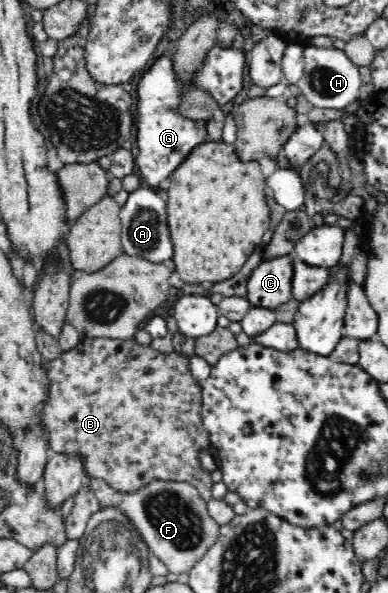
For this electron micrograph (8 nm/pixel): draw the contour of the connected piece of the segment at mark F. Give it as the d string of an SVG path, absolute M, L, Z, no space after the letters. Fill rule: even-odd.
M153 480L136 492L123 492L118 510L129 518L138 534L150 549L151 555L158 557L168 569L168 573L188 573L207 550L217 541L220 525L208 514L206 501L198 489L186 481Z

